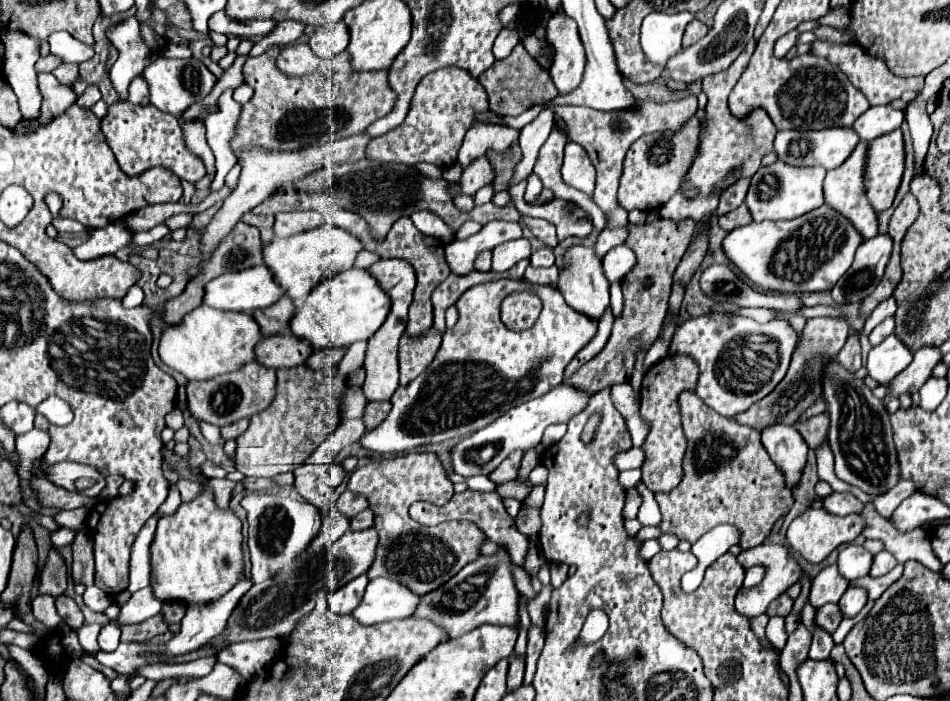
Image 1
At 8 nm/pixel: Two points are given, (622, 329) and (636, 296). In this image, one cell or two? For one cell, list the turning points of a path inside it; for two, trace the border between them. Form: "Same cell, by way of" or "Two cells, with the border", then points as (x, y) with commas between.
Same cell, by way of (636, 326)

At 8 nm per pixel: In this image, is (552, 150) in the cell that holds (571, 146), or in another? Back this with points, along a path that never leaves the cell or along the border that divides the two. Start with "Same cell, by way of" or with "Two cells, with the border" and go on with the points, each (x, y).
Two cells, with the border (566, 142), (561, 167), (562, 180), (567, 185), (592, 196)

